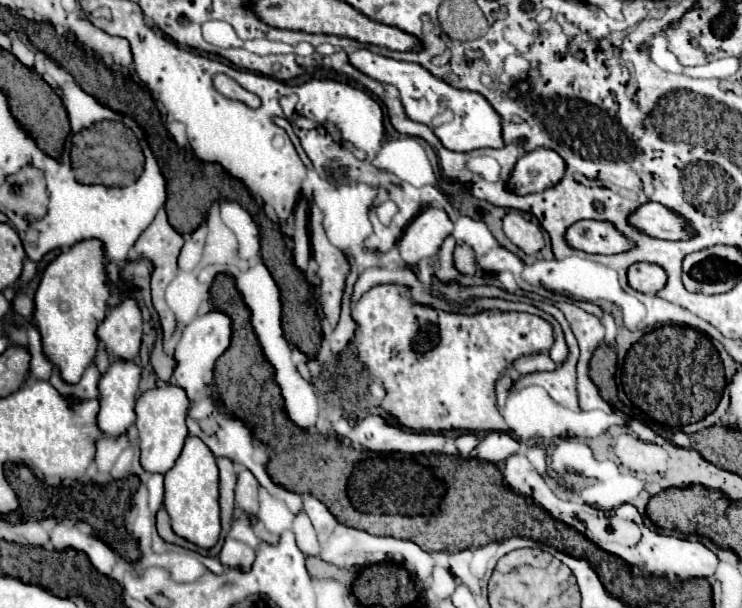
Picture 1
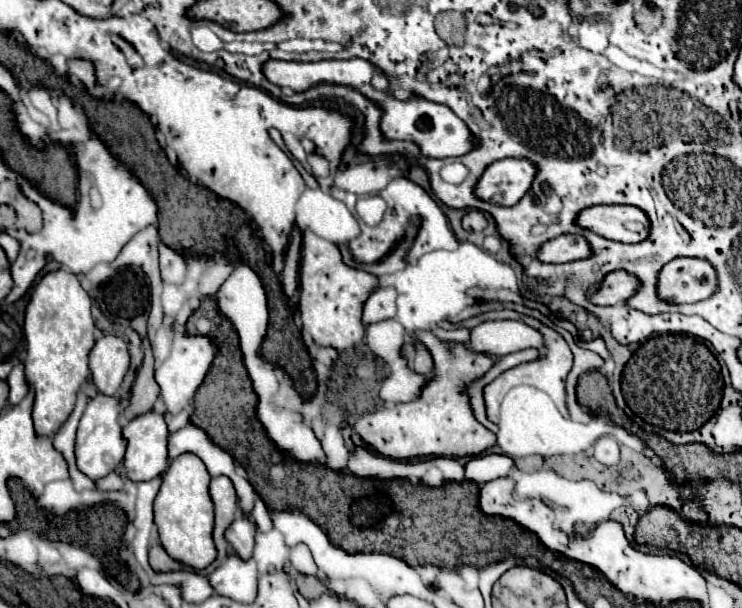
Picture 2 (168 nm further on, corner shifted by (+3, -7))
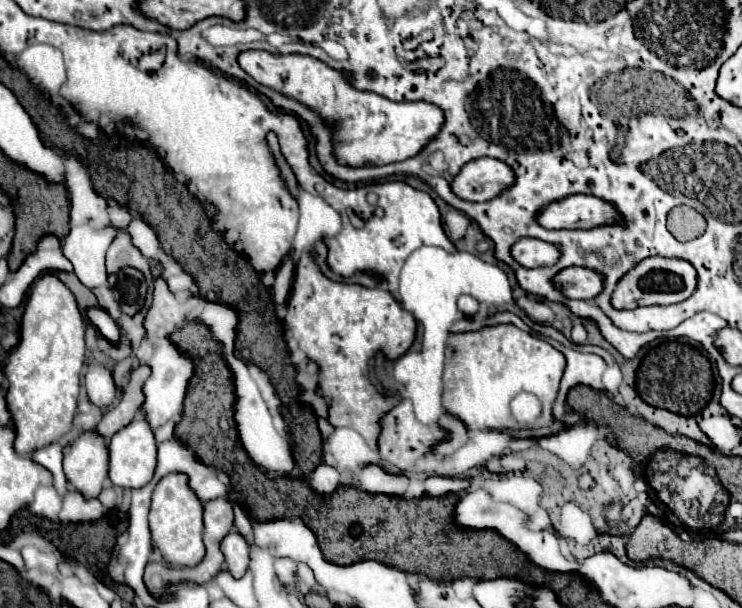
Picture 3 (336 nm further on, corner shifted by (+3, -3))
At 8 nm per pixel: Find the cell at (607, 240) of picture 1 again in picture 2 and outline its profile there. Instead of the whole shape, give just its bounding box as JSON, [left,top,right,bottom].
[539,235,591,263]

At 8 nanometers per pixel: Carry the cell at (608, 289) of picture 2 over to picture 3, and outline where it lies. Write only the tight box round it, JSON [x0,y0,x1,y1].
[553,267,603,299]

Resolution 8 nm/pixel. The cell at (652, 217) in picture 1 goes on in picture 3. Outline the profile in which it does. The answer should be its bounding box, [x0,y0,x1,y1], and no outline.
[537,195,617,229]

